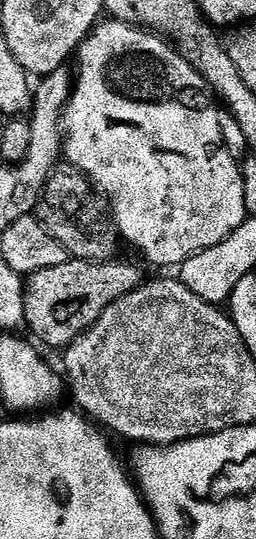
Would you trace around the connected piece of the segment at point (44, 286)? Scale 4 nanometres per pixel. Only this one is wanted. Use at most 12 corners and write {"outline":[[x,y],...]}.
{"outline":[[69,258],[27,276],[24,321],[66,349],[145,282],[132,263]]}

